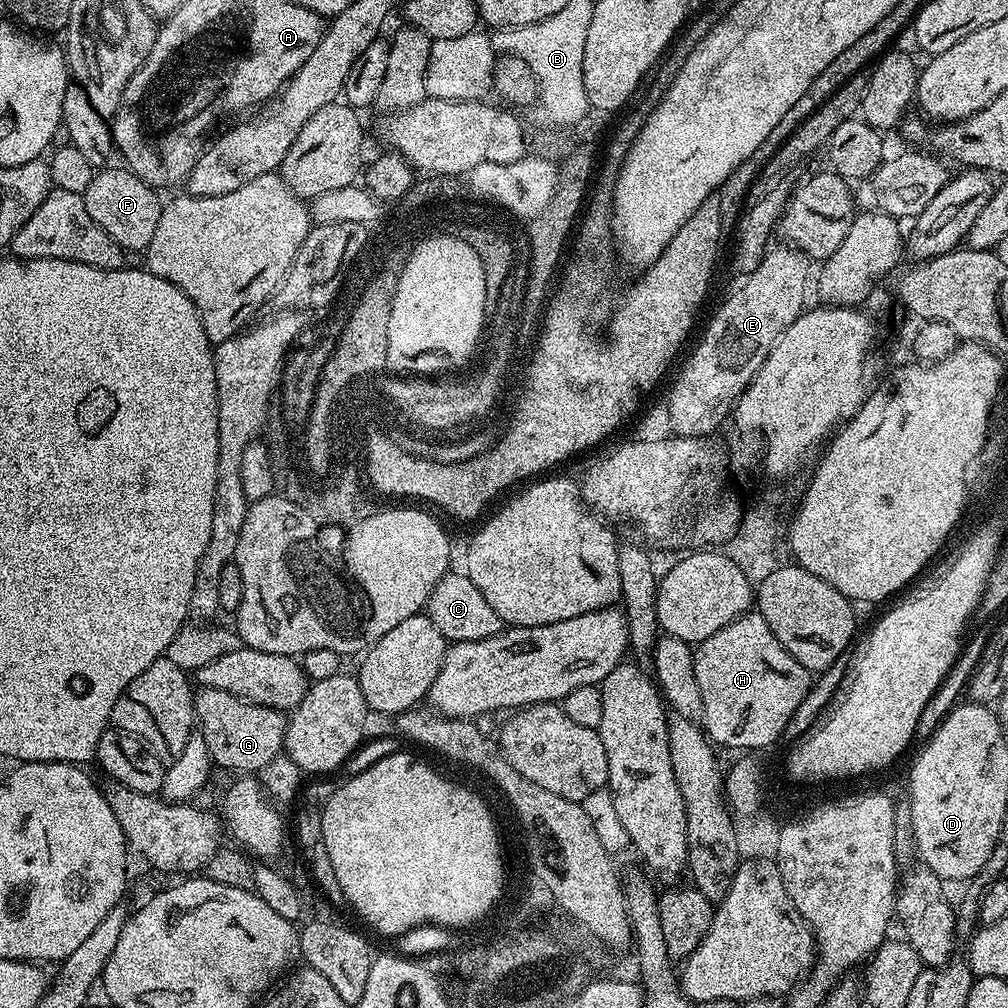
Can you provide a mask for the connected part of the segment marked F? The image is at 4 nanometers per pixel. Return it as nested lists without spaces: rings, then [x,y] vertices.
[[[105,166],[93,175],[90,186],[83,192],[86,211],[90,218],[114,238],[117,246],[127,251],[144,252],[150,246],[150,238],[154,238],[154,230],[158,226],[158,218],[162,200],[156,197],[157,189],[148,184],[126,166],[112,168]]]

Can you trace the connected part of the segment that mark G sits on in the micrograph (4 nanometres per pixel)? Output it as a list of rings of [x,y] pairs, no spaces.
[[[200,688],[194,696],[194,720],[206,738],[213,765],[233,774],[258,774],[284,752],[288,716],[277,708],[267,708],[239,700],[234,694],[217,688]]]

